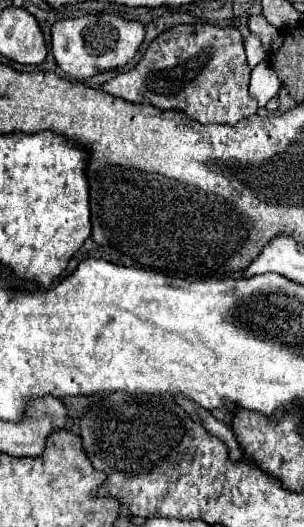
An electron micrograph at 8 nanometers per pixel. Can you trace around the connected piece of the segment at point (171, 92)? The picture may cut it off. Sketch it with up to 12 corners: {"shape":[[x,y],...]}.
{"shape":[[181,24],[101,84],[233,126],[257,112],[237,28]]}

